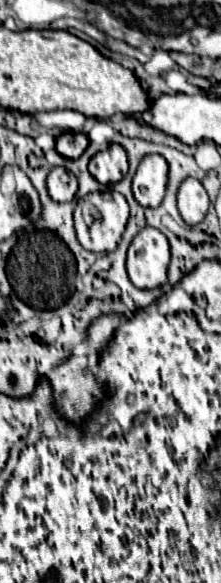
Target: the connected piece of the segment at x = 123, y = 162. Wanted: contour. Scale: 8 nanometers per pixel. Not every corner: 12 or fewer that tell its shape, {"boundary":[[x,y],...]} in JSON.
{"boundary":[[119,144],[95,154],[89,172],[101,184],[127,174],[127,154]]}

